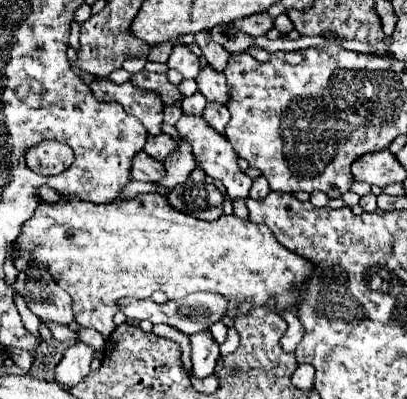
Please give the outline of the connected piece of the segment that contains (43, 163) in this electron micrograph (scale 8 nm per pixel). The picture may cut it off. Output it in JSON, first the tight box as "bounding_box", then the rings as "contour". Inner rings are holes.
{"bounding_box":[25,141,74,177],"contour":[[[41,141],[25,155],[27,167],[45,177],[57,175],[74,162],[73,149],[61,141]]]}

